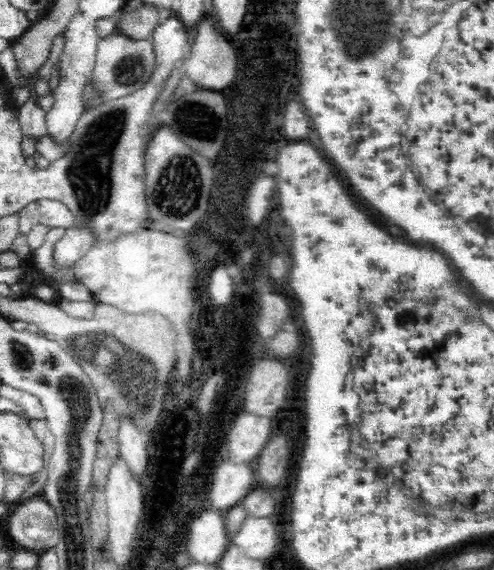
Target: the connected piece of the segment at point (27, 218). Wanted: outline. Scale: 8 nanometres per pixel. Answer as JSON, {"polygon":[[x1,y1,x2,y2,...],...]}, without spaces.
{"polygon":[[56,200,33,201,20,210,19,233,28,236,33,225,46,225,49,229,64,227,68,229,75,225,74,214,68,206]]}

